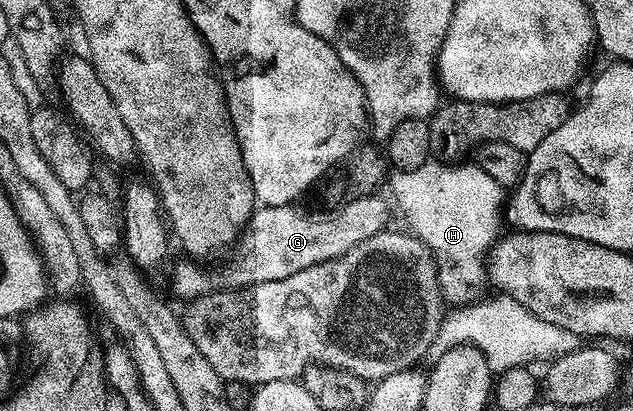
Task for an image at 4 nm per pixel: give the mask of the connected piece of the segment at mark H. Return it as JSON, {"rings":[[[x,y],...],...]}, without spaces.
{"rings":[[[430,159],[414,171],[397,169],[390,177],[390,197],[398,213],[400,208],[405,226],[436,257],[438,283],[448,307],[469,306],[485,296],[484,288],[490,285],[490,254],[498,240],[496,216],[502,213],[502,186],[475,163],[456,164],[460,163]]]}

